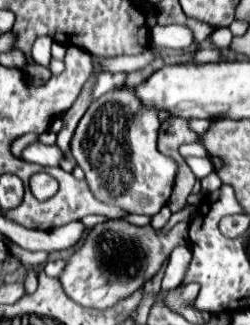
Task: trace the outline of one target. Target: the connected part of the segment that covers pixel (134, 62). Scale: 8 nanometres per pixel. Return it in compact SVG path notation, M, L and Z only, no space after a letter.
M148 47L143 53L137 56L126 57L126 55L122 55L112 57L112 59L98 59L98 57L94 57L94 65L100 63L100 67L104 71L108 71L108 73L131 72L145 67L154 59L154 50L152 47Z

